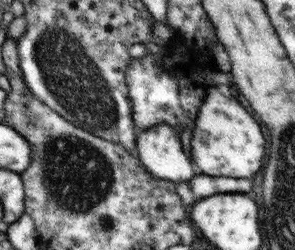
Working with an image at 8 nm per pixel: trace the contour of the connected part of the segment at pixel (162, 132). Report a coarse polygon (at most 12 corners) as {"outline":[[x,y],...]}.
{"outline":[[139,132],[137,157],[151,178],[179,184],[197,175],[180,133]]}

